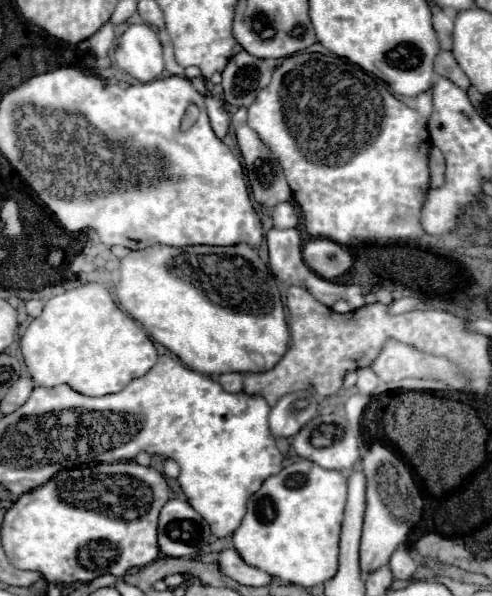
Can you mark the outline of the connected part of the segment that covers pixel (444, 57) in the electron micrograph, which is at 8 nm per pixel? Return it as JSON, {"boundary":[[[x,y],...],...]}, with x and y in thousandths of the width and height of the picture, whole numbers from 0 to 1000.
{"boundary":[[[894,86],[882,99],[882,119],[907,133],[915,133],[923,143],[939,146],[939,149],[951,149],[955,146],[955,136],[951,129],[939,122],[939,116],[931,112],[927,99],[919,96],[915,86]]]}

